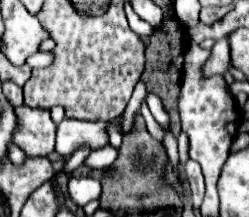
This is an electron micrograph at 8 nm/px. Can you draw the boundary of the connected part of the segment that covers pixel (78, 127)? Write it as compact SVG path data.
M66 118L58 126L56 134L56 152L62 158L72 156L80 146L88 146L90 150L98 150L110 144L108 140L110 122L86 122Z

